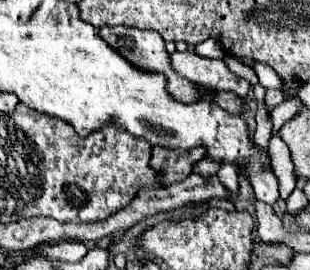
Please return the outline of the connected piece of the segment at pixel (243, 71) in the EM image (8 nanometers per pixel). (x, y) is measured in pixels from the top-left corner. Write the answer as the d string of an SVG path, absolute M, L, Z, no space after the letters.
M226 55L223 60L230 71L235 75L245 80L249 80L251 84L257 84L255 72L251 72L251 68L242 64L236 57L233 57L233 55Z

